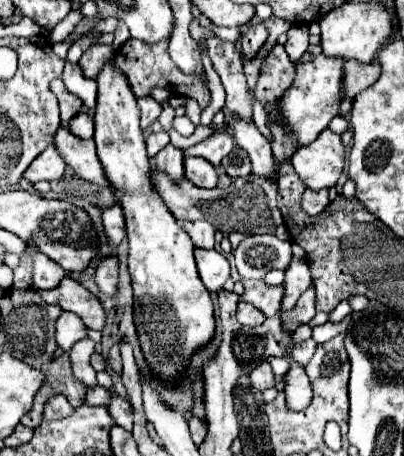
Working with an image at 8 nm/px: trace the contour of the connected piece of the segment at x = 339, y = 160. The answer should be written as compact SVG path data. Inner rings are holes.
M324 129L316 141L300 147L292 165L308 189L330 189L342 175L346 159L346 147L332 129Z

